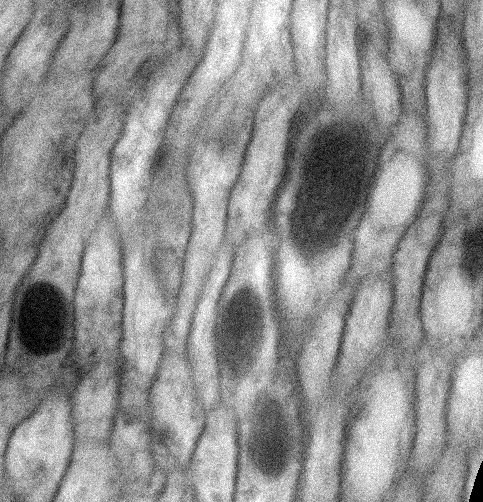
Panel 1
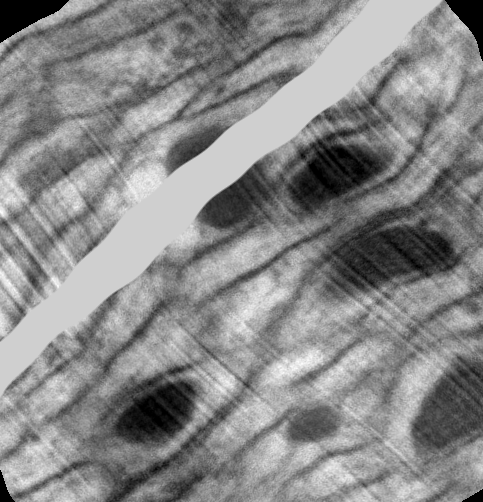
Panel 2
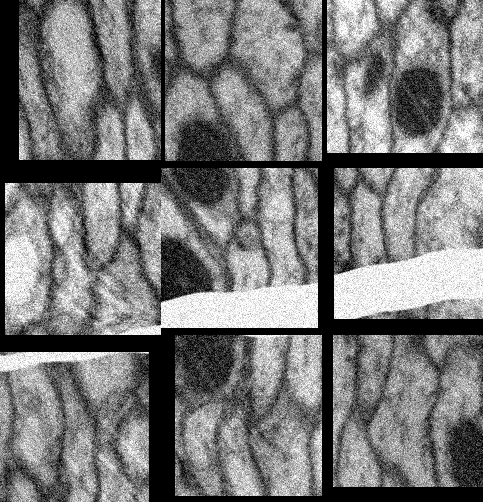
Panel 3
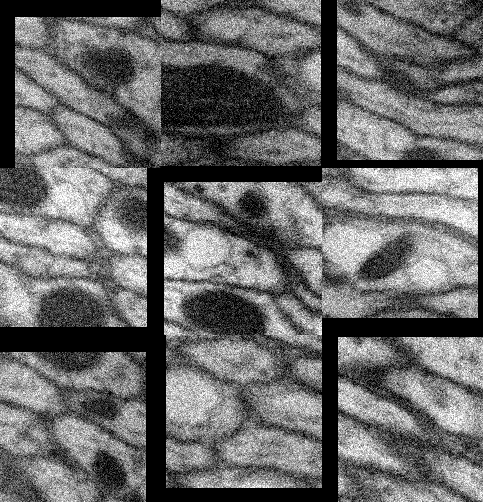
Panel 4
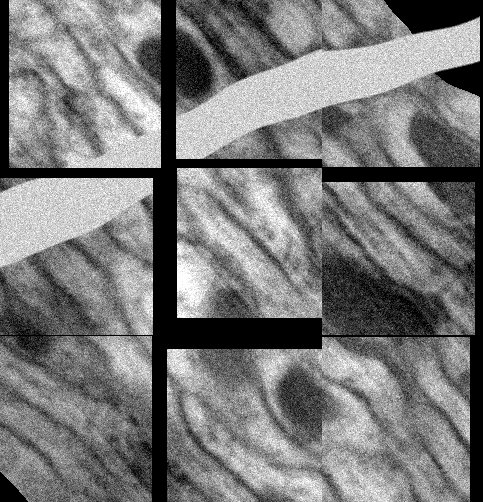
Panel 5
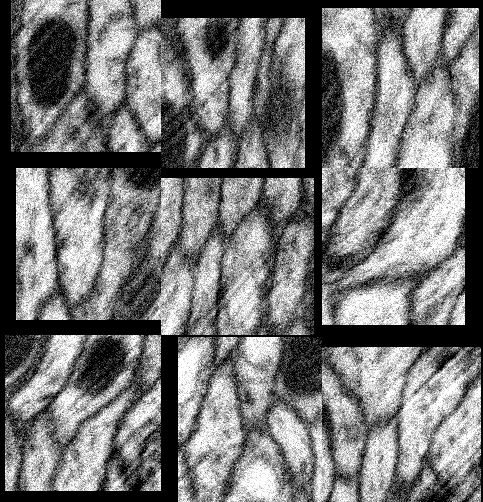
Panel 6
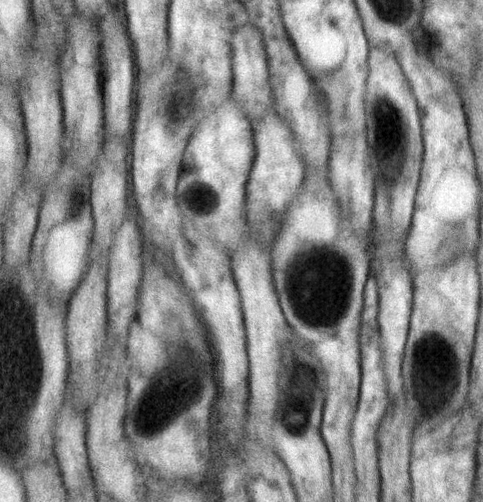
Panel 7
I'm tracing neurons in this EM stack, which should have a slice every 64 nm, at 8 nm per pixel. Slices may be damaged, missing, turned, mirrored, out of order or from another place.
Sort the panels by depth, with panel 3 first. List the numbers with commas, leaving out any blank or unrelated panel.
3, 1, 6, 5, 2, 7, 4

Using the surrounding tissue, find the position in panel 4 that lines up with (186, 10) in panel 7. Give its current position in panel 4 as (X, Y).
(481, 370)

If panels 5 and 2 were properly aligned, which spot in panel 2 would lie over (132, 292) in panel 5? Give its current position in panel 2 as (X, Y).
(112, 196)

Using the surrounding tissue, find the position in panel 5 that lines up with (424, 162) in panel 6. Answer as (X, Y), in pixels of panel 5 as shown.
(395, 249)

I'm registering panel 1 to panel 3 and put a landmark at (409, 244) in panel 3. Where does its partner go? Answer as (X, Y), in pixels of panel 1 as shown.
(82, 171)

